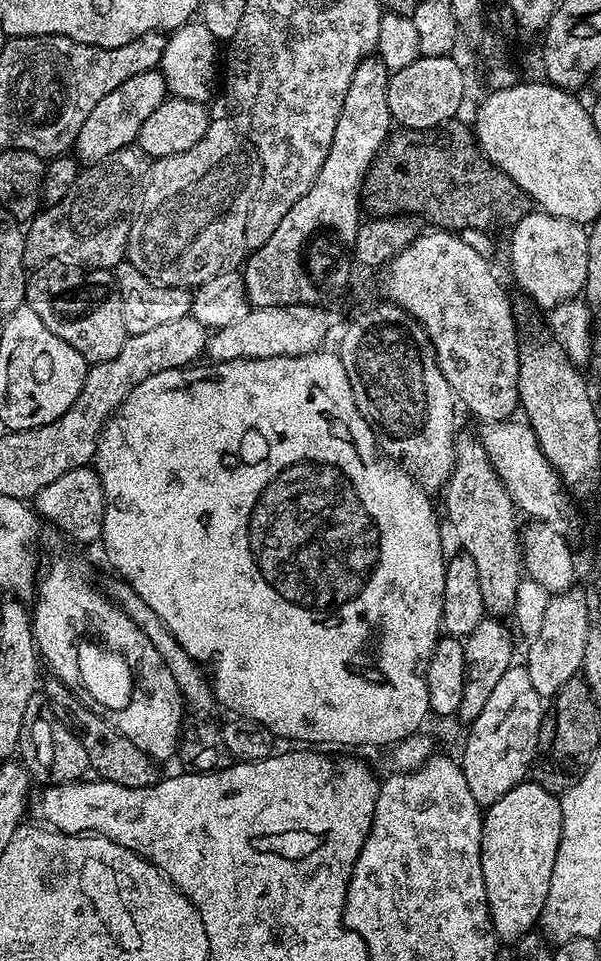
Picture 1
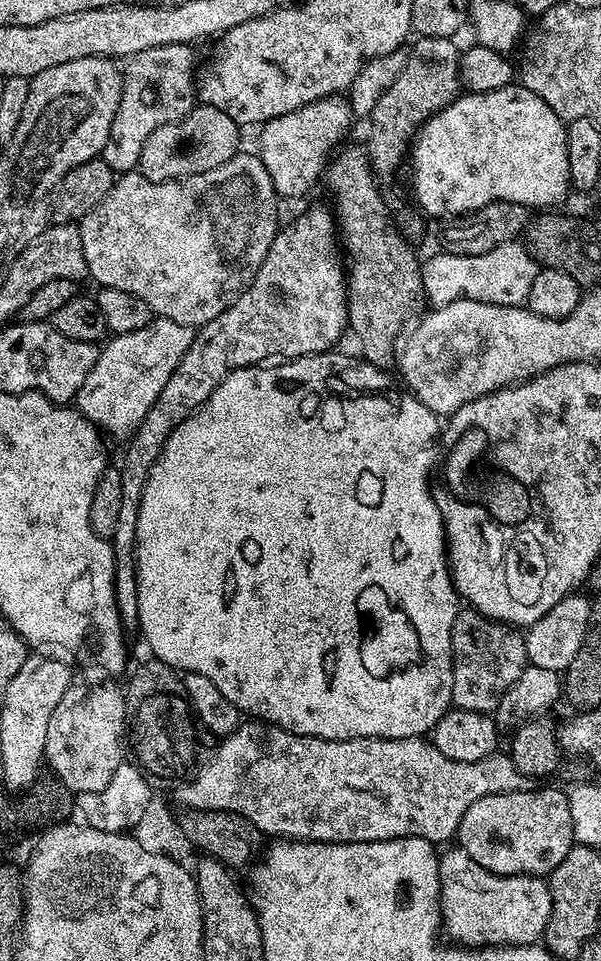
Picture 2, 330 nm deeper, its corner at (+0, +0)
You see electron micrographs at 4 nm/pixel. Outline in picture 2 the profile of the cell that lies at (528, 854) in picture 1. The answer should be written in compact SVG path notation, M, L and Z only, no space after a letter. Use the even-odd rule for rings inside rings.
M536 788L523 792L503 792L478 798L462 814L455 839L478 866L499 876L547 877L566 858L574 843L567 791L560 788Z

